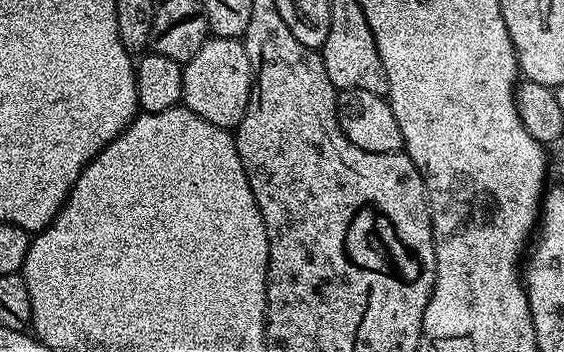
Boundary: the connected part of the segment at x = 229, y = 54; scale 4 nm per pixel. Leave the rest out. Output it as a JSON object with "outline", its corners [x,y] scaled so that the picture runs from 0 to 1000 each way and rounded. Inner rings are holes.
{"outline":[[[372,102],[360,122],[360,134],[346,145],[340,168],[326,176],[321,273],[326,307],[353,327],[353,338],[367,338],[367,349],[381,349],[381,361],[418,369],[420,352],[438,315],[445,267],[449,267],[449,193],[434,142],[433,114]]]}

